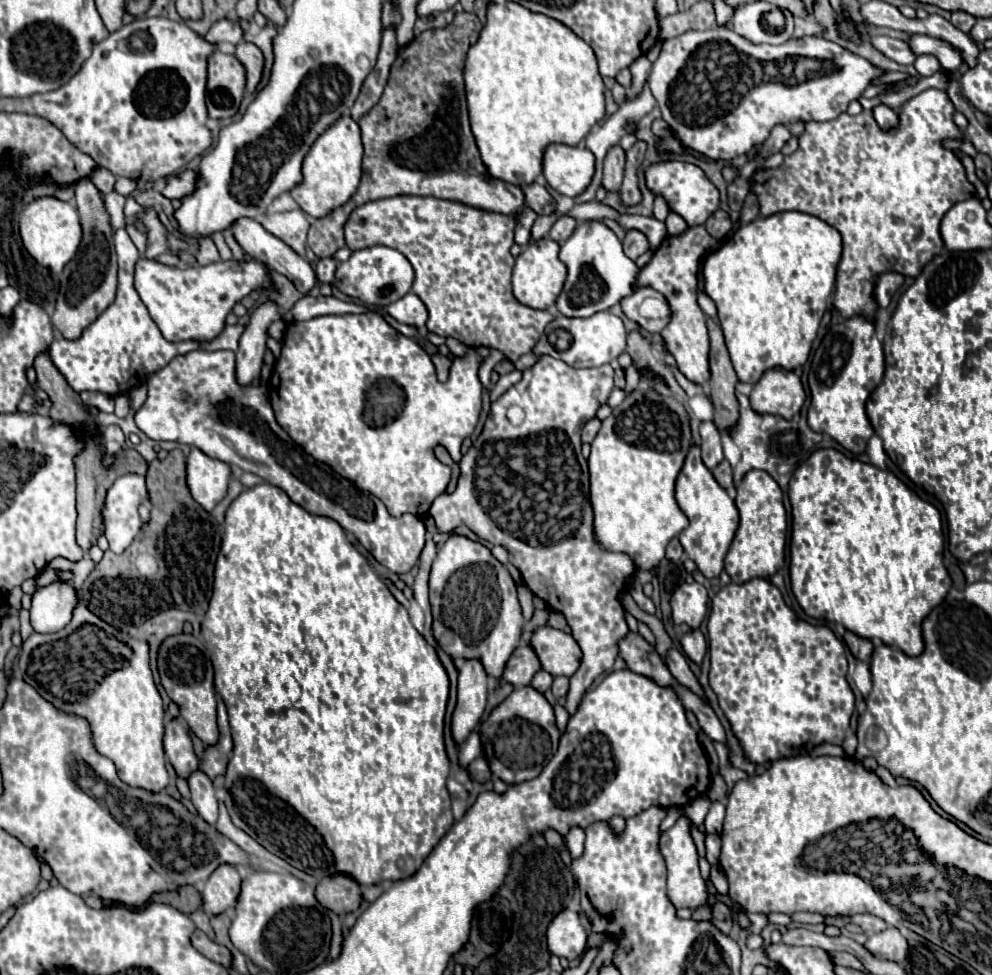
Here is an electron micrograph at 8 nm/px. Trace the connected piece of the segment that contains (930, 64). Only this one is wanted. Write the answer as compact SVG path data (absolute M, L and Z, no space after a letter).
M918 56L916 62L914 62L916 70L920 76L932 76L934 72L938 72L942 66L940 62L934 58L934 56Z

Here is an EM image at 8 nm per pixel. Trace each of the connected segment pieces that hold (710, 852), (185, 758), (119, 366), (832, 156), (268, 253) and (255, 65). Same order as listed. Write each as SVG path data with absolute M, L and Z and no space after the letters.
M708 834L706 836L706 860L716 866L718 864L718 856L720 856L720 836Z
M168 720L164 750L180 778L188 778L192 772L200 768L198 756L192 750L192 740L188 736L188 728L180 724L180 720Z
M116 230L114 246L118 254L118 294L94 324L90 324L78 340L58 338L50 346L50 360L66 378L74 392L94 390L108 396L118 396L128 390L128 382L144 382L152 372L164 368L176 354L186 354L200 348L198 342L168 342L148 316L136 288L134 266L140 258L126 230Z
M930 88L930 90L924 90L920 92L918 96L910 98L904 106L900 106L898 110L898 126L890 128L890 130L882 130L878 126L878 122L874 120L872 116L872 110L862 110L858 116L850 116L850 114L840 114L836 120L828 120L828 122L812 122L812 124L806 124L806 130L804 134L800 136L800 146L796 152L792 152L790 156L784 158L782 166L778 168L762 168L762 170L756 170L750 178L750 192L756 194L758 198L758 204L760 204L760 214L762 216L772 216L776 212L786 212L786 210L798 210L798 212L806 212L806 214L812 214L820 220L824 220L826 224L830 224L832 228L836 228L842 236L842 258L840 258L840 264L838 264L838 270L836 270L836 290L834 290L834 306L836 310L842 312L844 318L850 318L850 316L866 316L870 320L874 320L874 312L876 312L876 302L872 298L872 288L874 288L874 280L878 274L882 272L898 272L902 276L918 276L920 270L924 268L926 262L930 262L936 254L940 254L942 250L942 238L940 238L940 220L942 216L960 200L968 200L976 194L974 186L968 182L966 178L966 172L964 172L964 166L962 162L958 160L958 156L952 152L952 150L946 150L942 146L944 140L952 138L950 134L950 128L958 128L952 120L952 114L954 114L954 106L952 102L948 100L948 96L942 92L942 90L936 90L936 88Z
M236 220L236 224L232 224L232 234L236 238L236 242L242 246L242 250L252 256L254 260L264 262L268 268L274 268L276 272L284 274L288 280L294 282L294 286L302 292L308 294L308 290L316 284L316 272L314 268L308 264L306 258L298 256L288 244L284 244L280 238L272 236L268 230L264 230L264 226L256 220Z
M240 42L236 46L236 56L238 60L244 64L246 68L246 90L254 92L256 86L262 80L262 70L264 70L264 56L260 52L258 46L250 44L250 42Z

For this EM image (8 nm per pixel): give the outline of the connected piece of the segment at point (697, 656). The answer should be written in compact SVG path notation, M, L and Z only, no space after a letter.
M694 630L692 634L684 634L682 636L682 650L686 652L686 656L696 662L702 664L704 656L706 656L706 640L702 636L700 630Z

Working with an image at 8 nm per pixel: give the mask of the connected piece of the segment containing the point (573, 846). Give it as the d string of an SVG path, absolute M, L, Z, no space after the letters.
M570 828L568 836L566 836L566 844L568 844L568 850L574 858L582 856L582 850L584 850L584 828Z

